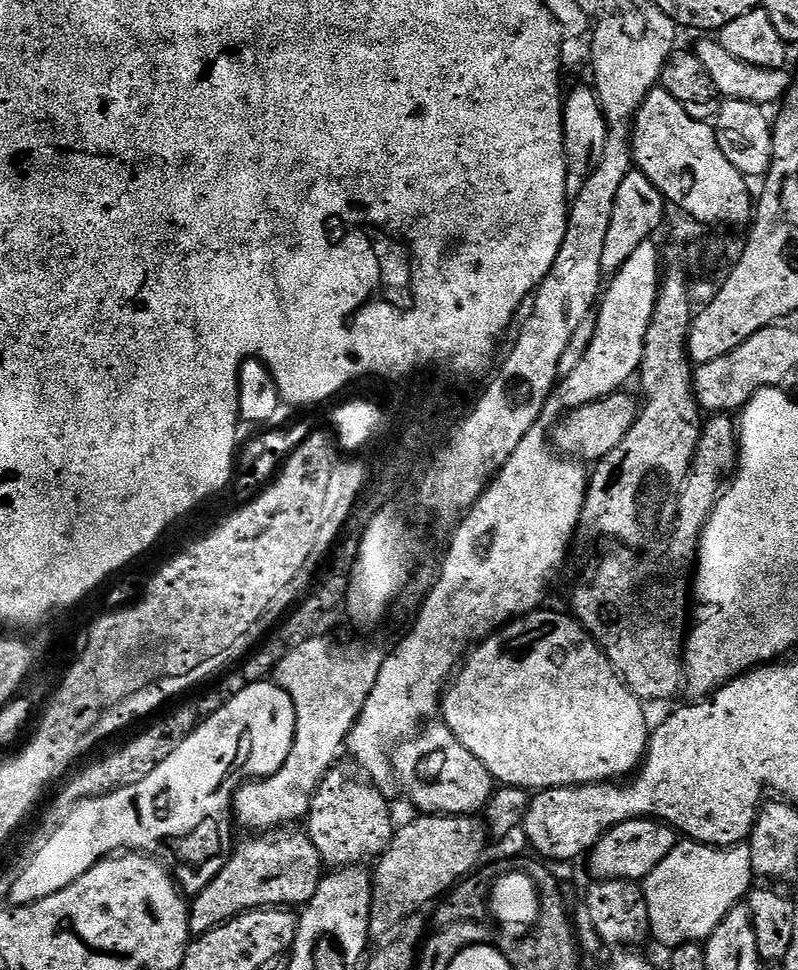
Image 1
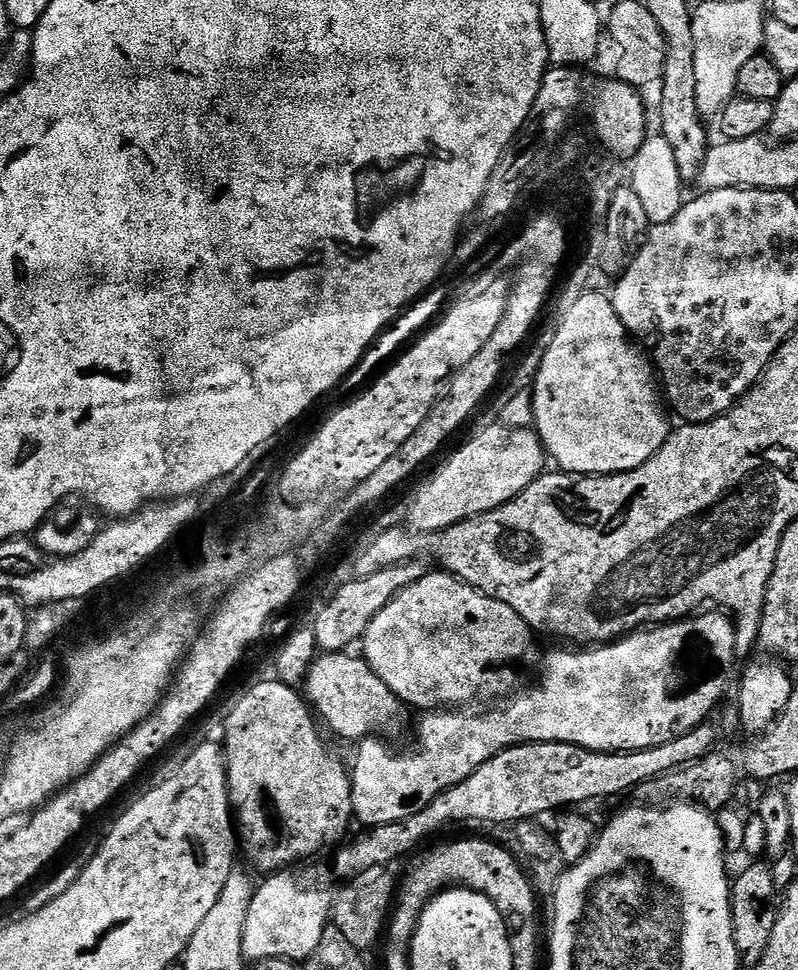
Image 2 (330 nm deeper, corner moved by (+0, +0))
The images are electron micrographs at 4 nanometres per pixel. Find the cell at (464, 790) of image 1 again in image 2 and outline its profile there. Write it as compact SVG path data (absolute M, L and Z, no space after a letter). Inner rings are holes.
M352 654L317 655L309 669L307 679L302 684L307 703L321 721L328 723L332 732L337 732L344 740L359 742L373 734L380 738L400 736L404 732L405 705L386 686L367 660Z

